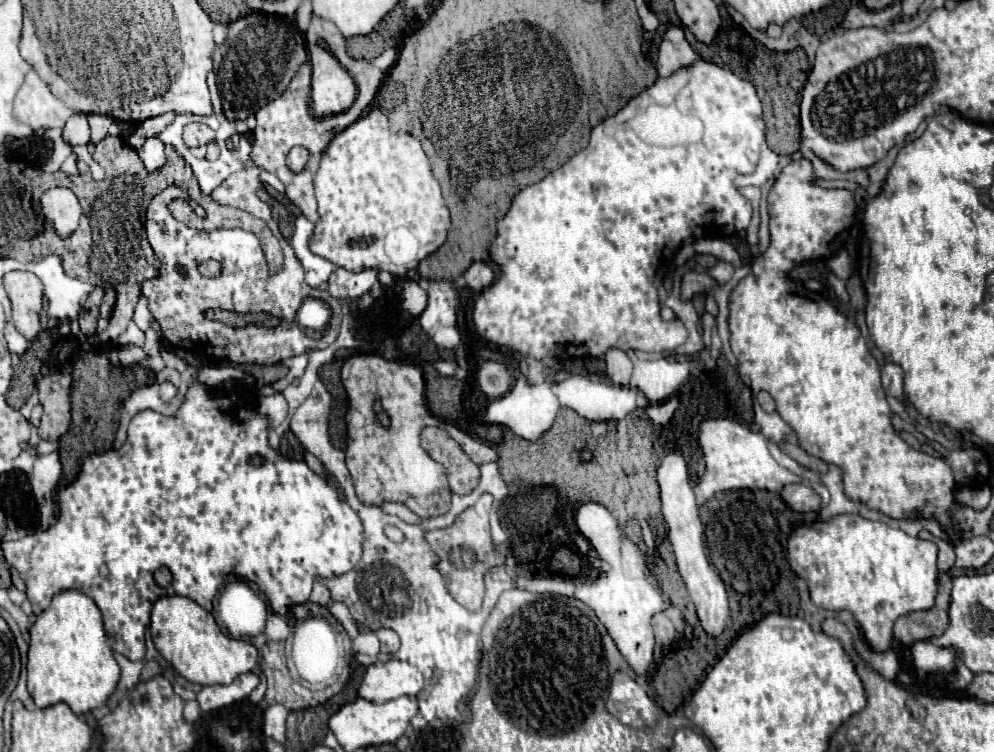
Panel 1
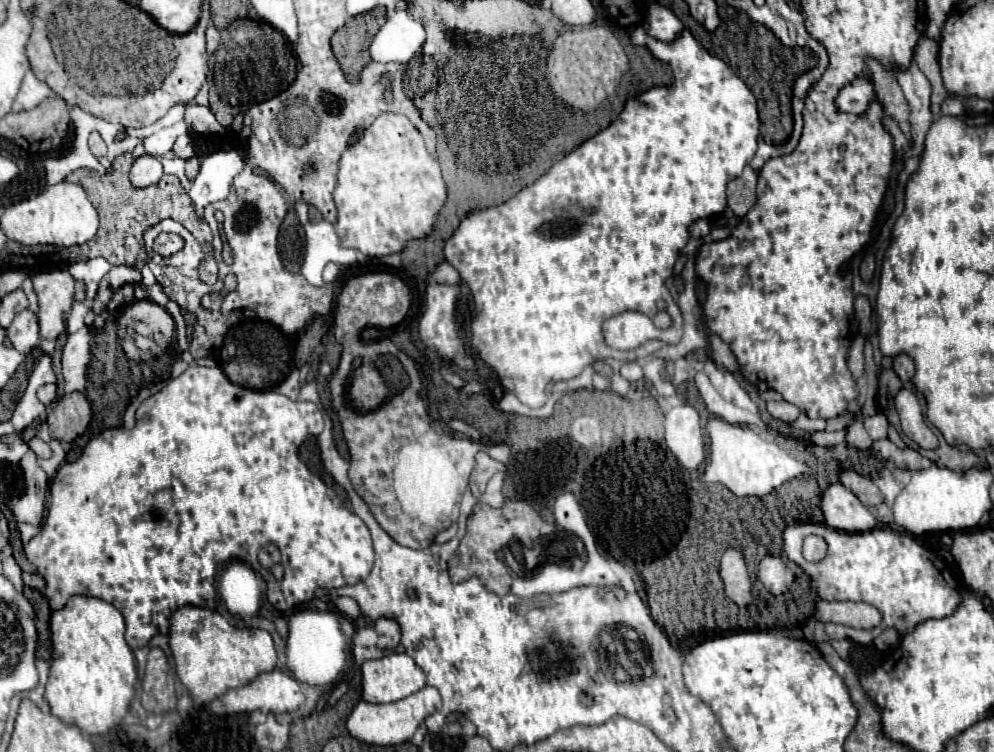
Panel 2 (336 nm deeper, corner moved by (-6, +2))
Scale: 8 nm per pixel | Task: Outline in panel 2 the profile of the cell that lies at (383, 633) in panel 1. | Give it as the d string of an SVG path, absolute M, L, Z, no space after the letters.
M378 618L376 632L378 632L378 648L394 650L400 644L400 626L394 620Z

